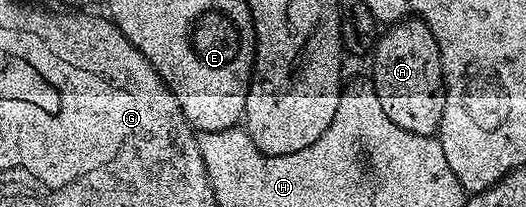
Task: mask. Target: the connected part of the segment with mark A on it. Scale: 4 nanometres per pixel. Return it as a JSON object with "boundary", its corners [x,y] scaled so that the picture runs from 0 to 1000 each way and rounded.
{"boundary":[[[779,82],[770,87],[762,106],[749,111],[741,135],[719,169],[713,237],[709,246],[709,285],[713,304],[705,319],[705,382],[702,382],[703,411],[709,420],[717,483],[724,502],[724,522],[732,522],[732,560],[740,560],[740,580],[747,580],[747,599],[755,599],[762,618],[770,618],[778,638],[793,638],[795,647],[816,647],[821,657],[833,652],[835,604],[838,599],[838,560],[846,541],[846,406],[842,401],[842,314],[838,309],[838,251],[835,246],[835,217],[831,193],[823,174],[823,155],[816,140],[810,116],[800,101],[798,87]]]}

